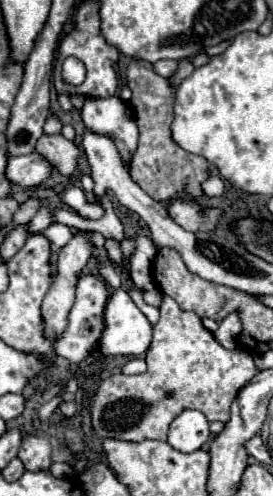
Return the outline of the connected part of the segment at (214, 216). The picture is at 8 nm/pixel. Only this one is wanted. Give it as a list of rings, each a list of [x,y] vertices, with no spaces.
[[[176,199],[174,203],[170,203],[168,213],[186,231],[198,231],[200,223],[204,223],[208,229],[214,229],[216,223],[218,223],[218,219],[220,219],[220,211],[218,209],[202,213],[200,207],[198,207],[198,203],[180,201],[180,199]]]

